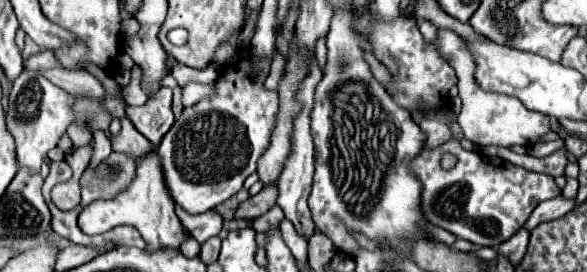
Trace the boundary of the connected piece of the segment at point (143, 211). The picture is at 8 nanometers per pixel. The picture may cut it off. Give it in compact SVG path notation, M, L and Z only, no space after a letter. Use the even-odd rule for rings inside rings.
M151 152L147 160L137 160L137 178L133 180L131 188L111 200L97 200L95 204L89 204L79 216L79 228L85 234L103 234L103 230L109 230L111 224L135 224L135 228L147 242L147 252L155 252L161 248L179 250L181 244L189 238L187 228L183 228L181 220L175 214L175 202L171 200L167 186L163 184L161 164L155 152ZM113 218L117 220L113 222Z

